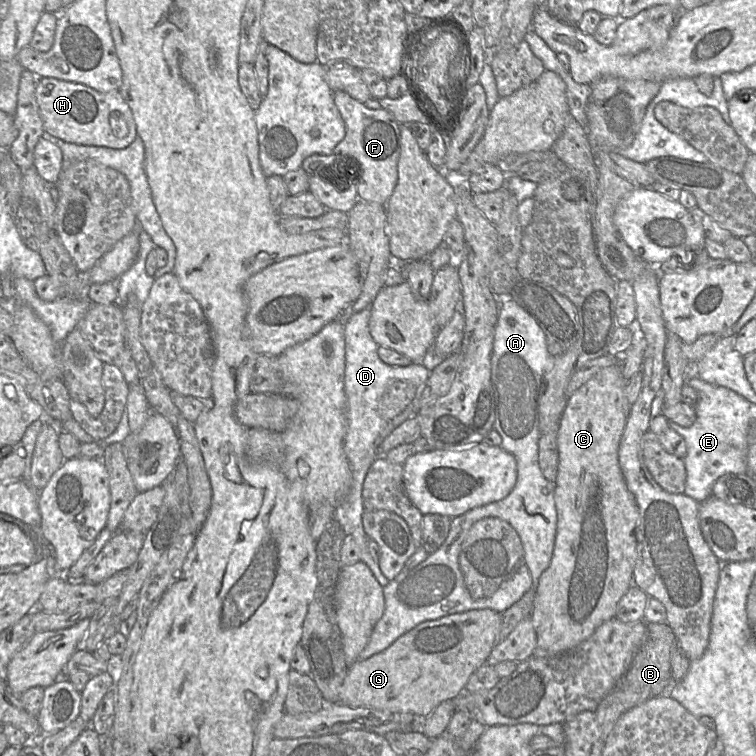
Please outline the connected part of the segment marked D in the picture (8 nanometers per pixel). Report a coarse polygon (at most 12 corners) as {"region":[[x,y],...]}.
{"region":[[371,306],[345,322],[347,428],[351,468],[393,431],[378,413],[396,380],[418,388],[422,362],[380,359]]}

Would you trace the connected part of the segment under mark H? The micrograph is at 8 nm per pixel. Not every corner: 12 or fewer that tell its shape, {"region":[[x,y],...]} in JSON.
{"region":[[38,77],[45,132],[124,149],[137,135],[118,90]]}

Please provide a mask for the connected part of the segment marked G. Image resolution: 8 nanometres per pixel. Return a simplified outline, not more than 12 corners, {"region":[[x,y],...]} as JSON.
{"region":[[502,614],[425,621],[348,667],[337,703],[427,717],[496,645]]}

